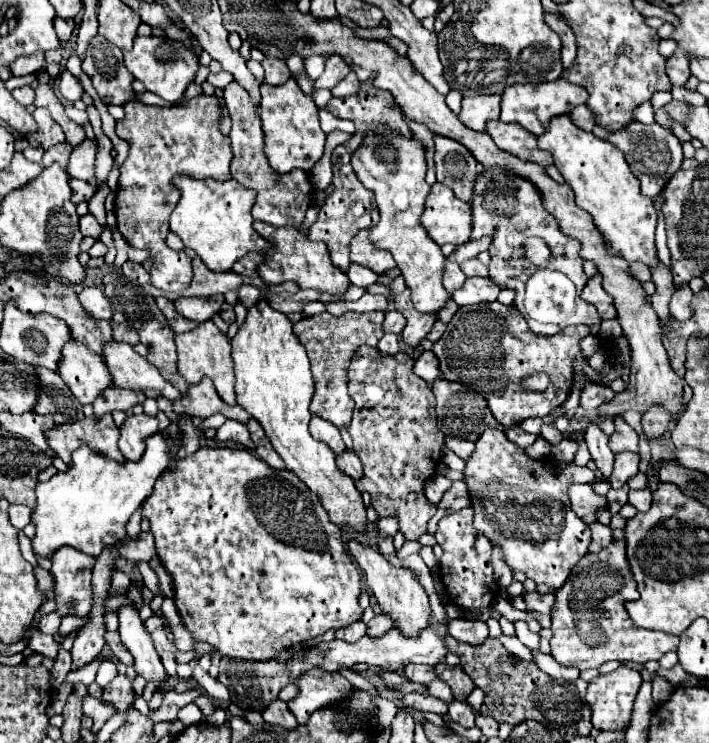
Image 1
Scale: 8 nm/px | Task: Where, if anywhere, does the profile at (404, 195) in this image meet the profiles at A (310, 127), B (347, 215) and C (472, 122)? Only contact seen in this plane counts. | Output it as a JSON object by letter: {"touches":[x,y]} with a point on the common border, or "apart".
{"A":"apart","B":{"touches":[366,187]},"C":"apart"}

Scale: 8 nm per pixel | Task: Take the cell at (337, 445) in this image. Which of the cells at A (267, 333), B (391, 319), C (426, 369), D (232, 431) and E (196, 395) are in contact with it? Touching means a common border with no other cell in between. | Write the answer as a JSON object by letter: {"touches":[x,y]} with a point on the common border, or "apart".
{"A":{"touches":[319,439]},"B":"apart","C":"apart","D":"apart","E":"apart"}

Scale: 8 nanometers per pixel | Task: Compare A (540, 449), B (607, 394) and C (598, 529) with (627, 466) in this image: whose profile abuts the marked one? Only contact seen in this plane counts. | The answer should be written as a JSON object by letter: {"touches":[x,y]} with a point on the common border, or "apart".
{"A":"apart","B":"apart","C":"apart"}

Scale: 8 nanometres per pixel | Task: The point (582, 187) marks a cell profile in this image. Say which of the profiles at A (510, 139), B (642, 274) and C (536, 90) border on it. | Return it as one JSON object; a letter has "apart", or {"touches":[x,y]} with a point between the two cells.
{"A":{"touches":[545,150]},"B":{"touches":[641,262]},"C":{"touches":[550,120]}}

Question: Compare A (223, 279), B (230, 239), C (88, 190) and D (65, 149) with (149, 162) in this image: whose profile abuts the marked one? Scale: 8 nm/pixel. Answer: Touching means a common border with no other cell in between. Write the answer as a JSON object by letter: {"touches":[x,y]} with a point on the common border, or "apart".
{"A":{"touches":[191,271]},"B":{"touches":[179,191]},"C":"apart","D":"apart"}

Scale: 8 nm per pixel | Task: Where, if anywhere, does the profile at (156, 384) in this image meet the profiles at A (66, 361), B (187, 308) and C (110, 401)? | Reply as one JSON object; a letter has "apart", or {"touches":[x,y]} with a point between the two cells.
{"A":{"touches":[107,368]},"B":"apart","C":{"touches":[131,389]}}

